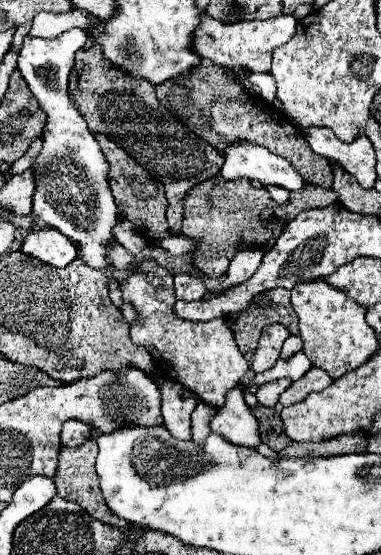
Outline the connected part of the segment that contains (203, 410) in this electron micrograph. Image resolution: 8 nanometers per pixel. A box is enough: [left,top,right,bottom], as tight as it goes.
[192,401,216,445]

